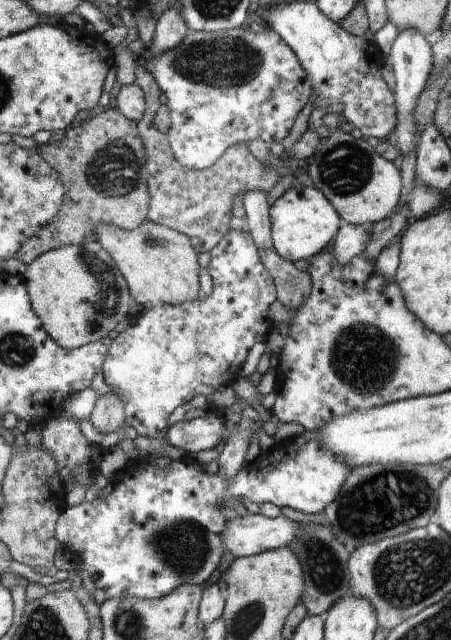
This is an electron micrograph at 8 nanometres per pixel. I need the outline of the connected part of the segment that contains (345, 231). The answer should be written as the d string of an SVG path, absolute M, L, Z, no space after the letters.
M347 224L341 227L332 240L335 258L344 263L361 254L370 241L369 226Z

